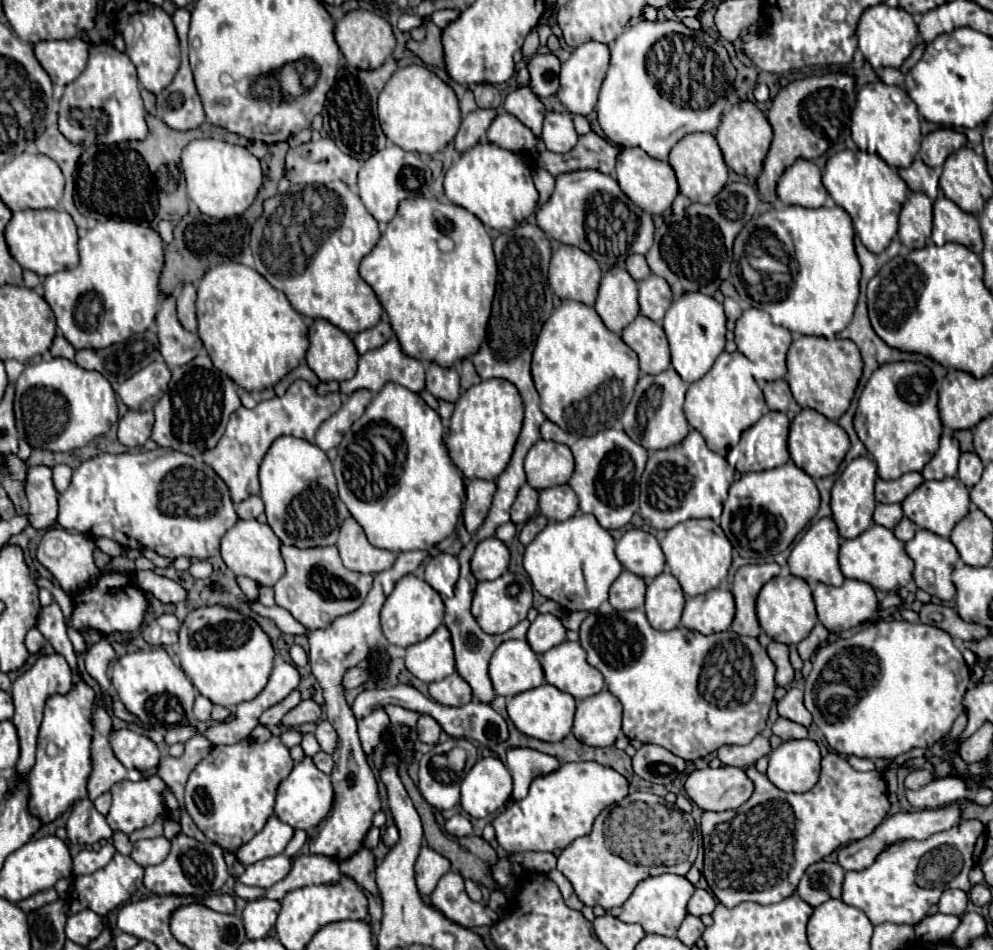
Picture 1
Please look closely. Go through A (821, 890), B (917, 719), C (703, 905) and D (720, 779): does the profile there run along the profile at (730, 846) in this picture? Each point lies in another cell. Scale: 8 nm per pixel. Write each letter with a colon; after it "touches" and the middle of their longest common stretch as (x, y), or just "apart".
A: touches (806, 870)
B: touches (838, 753)
C: touches (715, 897)
D: touches (743, 802)

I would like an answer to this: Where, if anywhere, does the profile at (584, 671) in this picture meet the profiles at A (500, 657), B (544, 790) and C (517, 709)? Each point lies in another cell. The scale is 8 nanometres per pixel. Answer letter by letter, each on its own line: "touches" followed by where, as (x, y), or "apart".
A: touches (542, 670)
B: apart
C: touches (562, 691)

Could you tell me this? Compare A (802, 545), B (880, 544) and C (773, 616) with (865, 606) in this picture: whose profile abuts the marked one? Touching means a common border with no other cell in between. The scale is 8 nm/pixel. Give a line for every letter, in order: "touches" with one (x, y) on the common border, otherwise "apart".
A: touches (829, 584)
B: touches (861, 580)
C: touches (814, 604)

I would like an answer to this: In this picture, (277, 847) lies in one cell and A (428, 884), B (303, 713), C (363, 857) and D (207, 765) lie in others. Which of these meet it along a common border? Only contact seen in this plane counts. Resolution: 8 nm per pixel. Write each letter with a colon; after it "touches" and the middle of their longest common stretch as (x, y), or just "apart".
A: apart
B: apart
C: apart
D: touches (255, 834)

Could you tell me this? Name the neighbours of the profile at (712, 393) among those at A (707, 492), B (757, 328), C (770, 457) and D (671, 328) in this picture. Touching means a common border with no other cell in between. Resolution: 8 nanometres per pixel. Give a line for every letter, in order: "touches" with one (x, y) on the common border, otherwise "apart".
A: touches (706, 443)
B: touches (751, 365)
C: touches (744, 431)
D: touches (708, 369)

